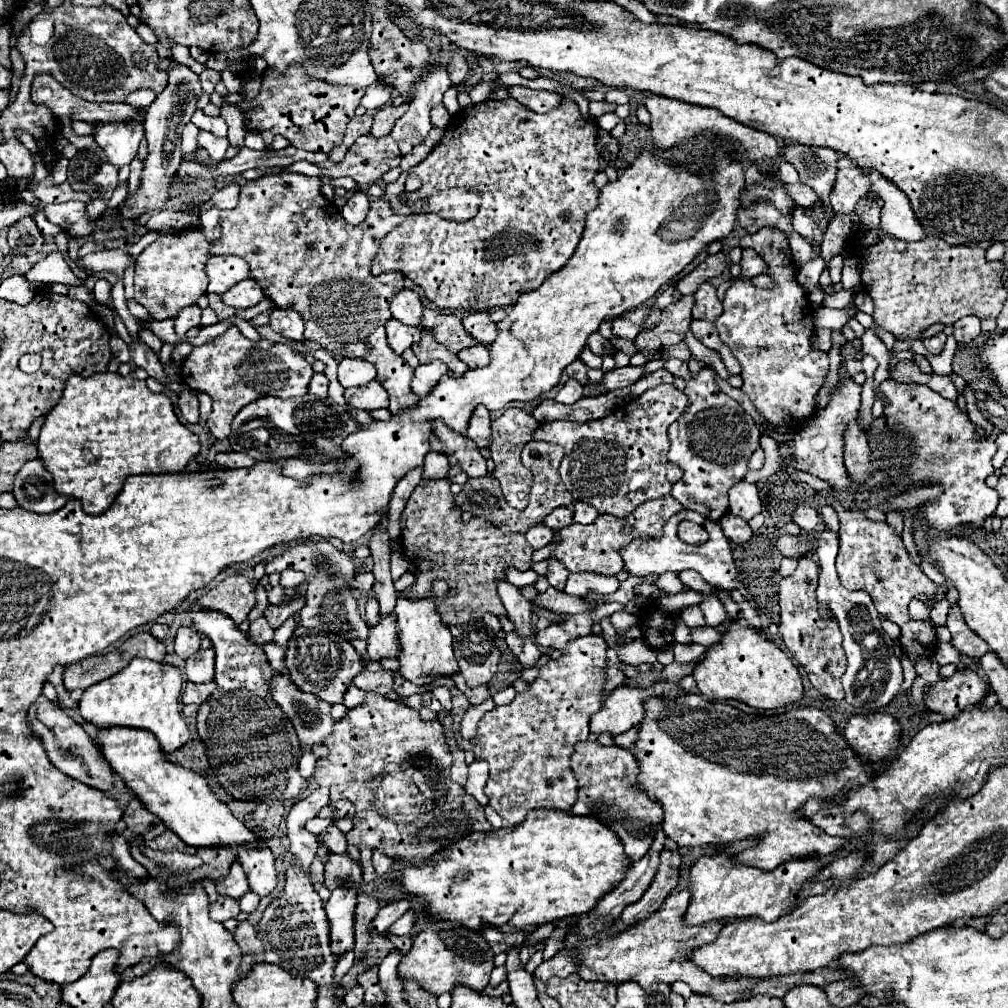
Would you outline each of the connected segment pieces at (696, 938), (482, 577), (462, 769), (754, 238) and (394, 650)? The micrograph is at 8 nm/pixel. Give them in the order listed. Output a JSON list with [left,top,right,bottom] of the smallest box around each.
[[578,891,758,1003],[402,479,534,627],[452,741,468,783],[716,227,828,425],[368,617,400,659]]

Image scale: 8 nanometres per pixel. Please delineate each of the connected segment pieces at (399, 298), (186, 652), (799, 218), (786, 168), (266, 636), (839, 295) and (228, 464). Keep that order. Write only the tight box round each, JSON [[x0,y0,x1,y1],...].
[[390,289,422,327],[174,627,200,659],[792,205,824,246],[778,163,799,183],[248,617,274,645],[824,287,861,309],[215,452,255,469]]

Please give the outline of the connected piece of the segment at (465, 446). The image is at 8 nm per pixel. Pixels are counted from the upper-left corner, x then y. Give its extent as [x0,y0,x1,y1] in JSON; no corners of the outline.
[436,421,488,477]

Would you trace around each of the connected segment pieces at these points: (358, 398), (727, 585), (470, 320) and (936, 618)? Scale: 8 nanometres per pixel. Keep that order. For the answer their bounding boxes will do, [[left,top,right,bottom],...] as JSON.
[[344,381,390,411],[620,510,740,591],[464,311,496,345],[930,596,950,626]]

